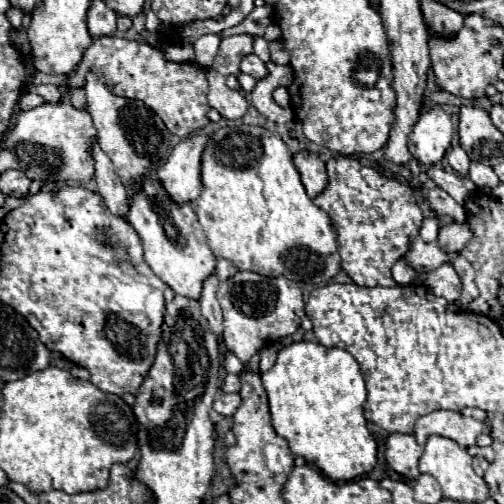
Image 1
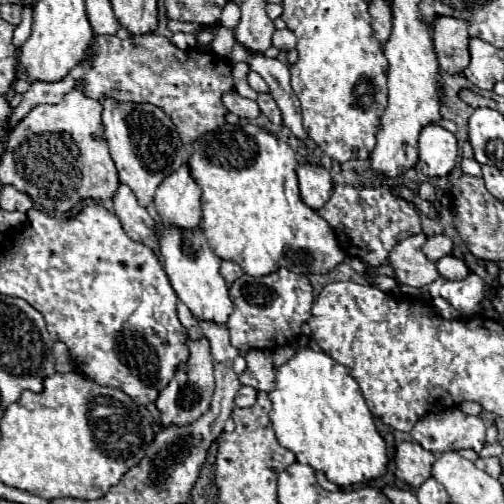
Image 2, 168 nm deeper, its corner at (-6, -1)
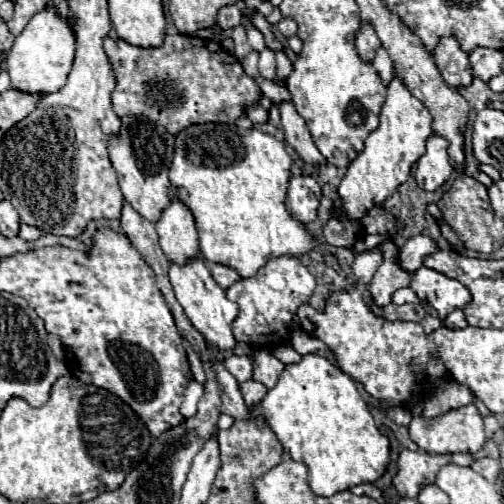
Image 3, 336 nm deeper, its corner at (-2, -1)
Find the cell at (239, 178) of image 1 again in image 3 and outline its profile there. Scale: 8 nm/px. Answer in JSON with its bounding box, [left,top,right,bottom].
[170,123,316,277]

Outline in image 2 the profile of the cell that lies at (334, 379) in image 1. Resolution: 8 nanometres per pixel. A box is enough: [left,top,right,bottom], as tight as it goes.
[268,347,386,487]

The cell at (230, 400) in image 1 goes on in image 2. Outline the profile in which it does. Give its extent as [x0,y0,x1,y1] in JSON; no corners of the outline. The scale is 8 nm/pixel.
[234,387,256,407]

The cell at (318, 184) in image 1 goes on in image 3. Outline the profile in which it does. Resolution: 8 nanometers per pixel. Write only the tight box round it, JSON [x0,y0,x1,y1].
[286,177,322,223]

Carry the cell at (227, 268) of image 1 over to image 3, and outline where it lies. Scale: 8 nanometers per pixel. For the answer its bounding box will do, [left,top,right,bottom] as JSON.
[210,263,240,289]

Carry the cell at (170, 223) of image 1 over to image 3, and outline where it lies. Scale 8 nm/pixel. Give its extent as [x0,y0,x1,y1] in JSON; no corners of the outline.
[170,257,238,351]

